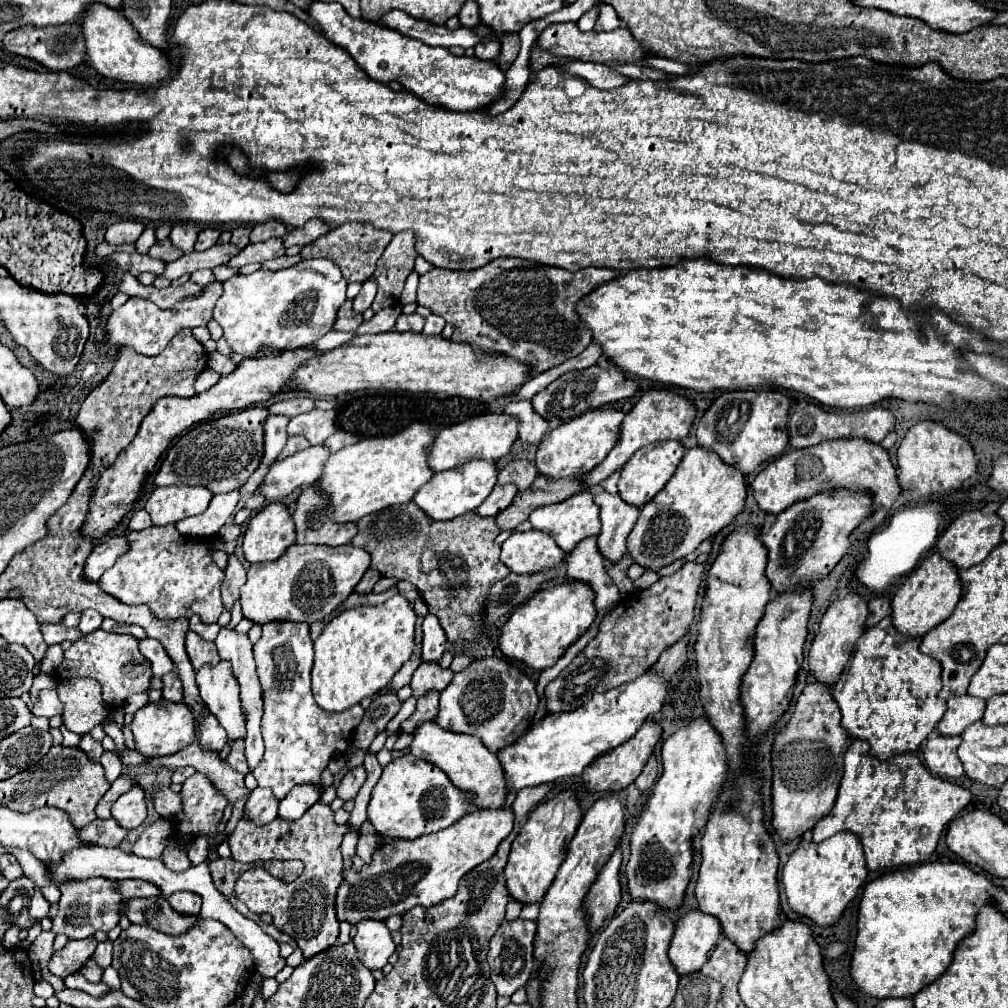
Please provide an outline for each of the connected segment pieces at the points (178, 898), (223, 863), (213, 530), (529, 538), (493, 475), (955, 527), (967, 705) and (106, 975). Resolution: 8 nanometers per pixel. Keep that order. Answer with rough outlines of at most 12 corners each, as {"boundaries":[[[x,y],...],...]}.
{"boundaries":[[[175,892],[169,906],[183,916],[199,916],[201,898],[193,892]],[[217,856],[209,860],[215,888],[235,896],[237,878],[253,864]],[[241,494],[213,496],[203,514],[175,526],[187,536],[213,538],[235,514]],[[539,530],[513,532],[501,562],[517,574],[557,568],[565,552]],[[493,462],[433,474],[413,502],[433,520],[475,510],[497,482]],[[965,512],[935,548],[959,570],[1001,544],[997,514]],[[973,696],[947,700],[937,724],[941,736],[961,736],[979,722],[985,700]],[[112,966],[103,971],[101,981],[113,990],[121,987],[119,973]]]}

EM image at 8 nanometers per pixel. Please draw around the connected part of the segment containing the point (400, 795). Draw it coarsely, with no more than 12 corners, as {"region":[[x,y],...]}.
{"region":[[403,754],[383,768],[367,816],[413,840],[471,808],[443,770]]}

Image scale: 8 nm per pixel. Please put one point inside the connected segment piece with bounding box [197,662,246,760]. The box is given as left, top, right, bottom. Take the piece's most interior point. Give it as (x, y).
(219, 690)

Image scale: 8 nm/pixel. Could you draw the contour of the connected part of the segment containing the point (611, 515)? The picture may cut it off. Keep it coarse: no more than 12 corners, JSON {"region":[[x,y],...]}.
{"region":[[591,490],[603,522],[597,538],[603,558],[615,564],[639,508],[619,494]]}

